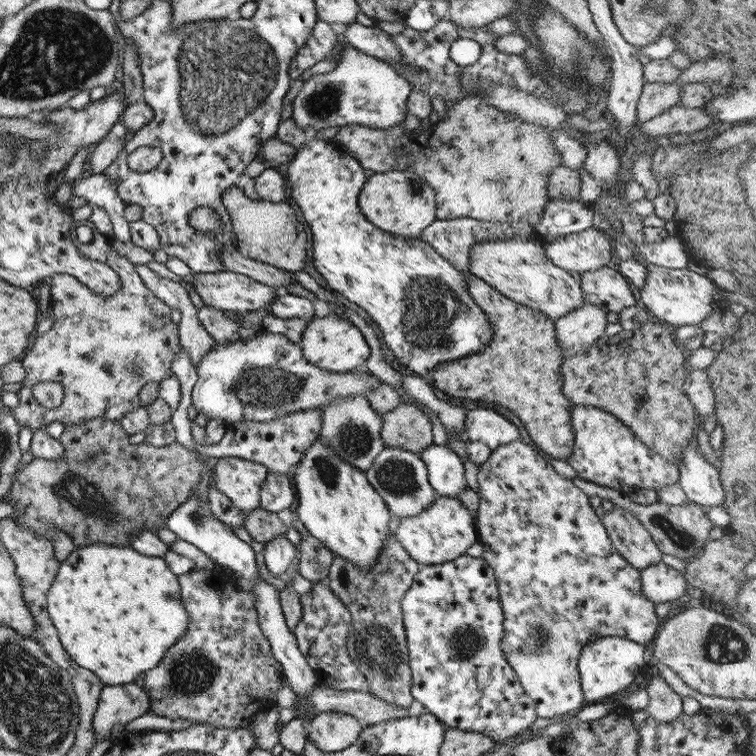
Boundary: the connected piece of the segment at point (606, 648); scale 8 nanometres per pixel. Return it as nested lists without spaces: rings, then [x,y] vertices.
[[[616,636],[598,637],[585,644],[577,659],[577,672],[584,700],[599,700],[609,694],[621,692],[634,680],[637,668],[643,664],[645,645]]]

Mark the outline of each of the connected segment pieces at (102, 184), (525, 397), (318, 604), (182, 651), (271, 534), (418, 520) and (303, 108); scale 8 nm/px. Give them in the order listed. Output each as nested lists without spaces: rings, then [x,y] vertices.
[[[103,173],[89,175],[85,178],[77,177],[69,187],[71,197],[85,198],[89,206],[95,205],[103,208],[111,222],[113,231],[111,238],[123,244],[129,244],[128,222],[122,215],[125,203],[119,198],[116,188]]]
[[[467,272],[461,274],[471,301],[485,314],[493,333],[489,343],[483,349],[433,366],[429,372],[433,379],[434,390],[439,389],[444,396],[452,396],[459,400],[469,399],[476,403],[494,402],[504,406],[519,418],[536,448],[553,459],[566,459],[573,451],[572,405],[561,392],[560,366],[563,362],[563,352],[555,338],[554,322],[548,320],[541,312],[512,302],[477,276]]]
[[[325,580],[313,581],[311,591],[299,596],[301,617],[294,627],[294,637],[299,652],[311,667],[318,680],[317,684],[340,691],[357,691],[364,686],[365,676],[350,661],[345,646],[351,632],[351,620],[343,601],[333,594]]]
[[[213,565],[176,577],[180,602],[187,613],[187,628],[165,652],[161,662],[136,681],[149,697],[147,710],[171,721],[183,718],[214,728],[242,727],[252,716],[275,705],[275,691],[284,680],[282,668],[273,658],[269,642],[257,624],[253,592],[241,591],[232,582],[231,575]]]
[[[261,508],[246,512],[243,527],[255,542],[261,543],[269,542],[280,534],[285,535],[287,531],[286,526],[280,522],[275,513],[266,512]]]
[[[436,495],[433,502],[416,516],[397,520],[394,532],[397,542],[415,562],[422,565],[441,564],[463,554],[467,547],[477,542],[477,532],[472,514],[458,497]]]
[[[341,39],[336,41],[331,52],[331,58],[335,54],[336,66],[327,73],[316,73],[302,82],[302,87],[291,101],[292,111],[290,117],[296,126],[304,130],[311,126],[315,131],[329,126],[345,126],[349,124],[361,125],[369,128],[391,128],[401,124],[407,114],[407,96],[411,92],[410,83],[399,75],[393,66],[383,60],[377,60],[372,56],[363,54]]]

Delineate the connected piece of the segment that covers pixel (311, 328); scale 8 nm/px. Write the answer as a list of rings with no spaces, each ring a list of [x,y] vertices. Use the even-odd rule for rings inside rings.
[[[322,312],[306,322],[299,344],[303,360],[307,360],[313,367],[331,373],[353,372],[362,369],[369,356],[367,343],[351,321]]]

